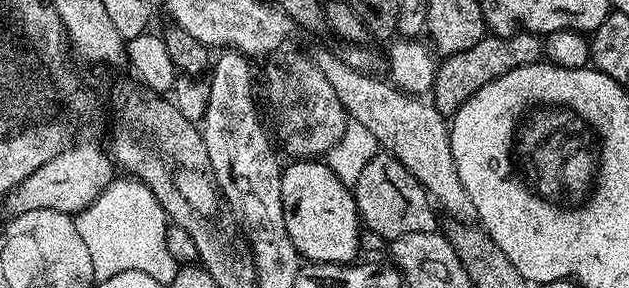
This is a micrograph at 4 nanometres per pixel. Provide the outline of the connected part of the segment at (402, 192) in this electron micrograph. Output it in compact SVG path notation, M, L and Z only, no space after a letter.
M383 150L377 151L376 156L370 158L370 162L366 162L366 166L362 166L362 175L354 186L354 195L356 197L356 209L363 227L367 231L369 228L376 236L385 236L385 241L394 241L402 234L437 231L437 209L434 207L426 189L418 182L418 178L414 178L414 174L410 174L410 170L406 170L406 166L402 166L402 162L398 162L398 158L389 156Z

